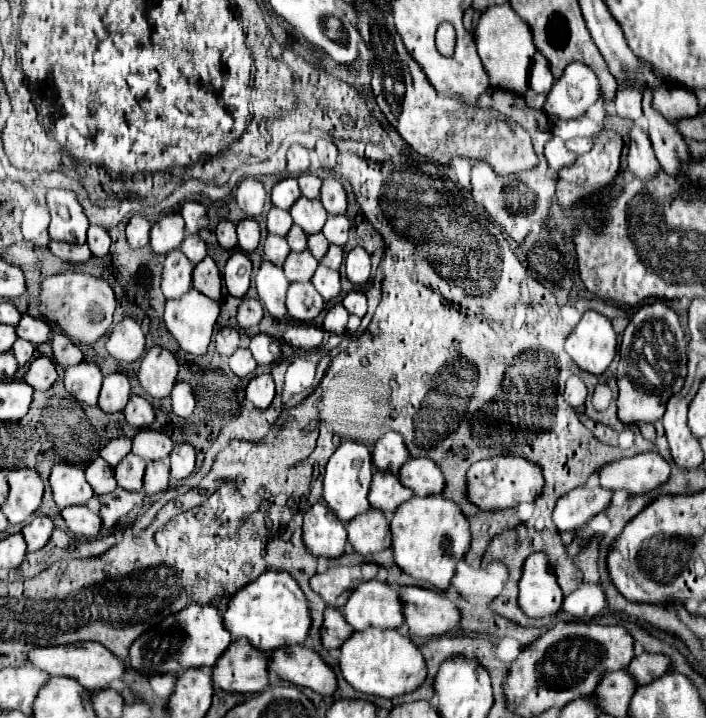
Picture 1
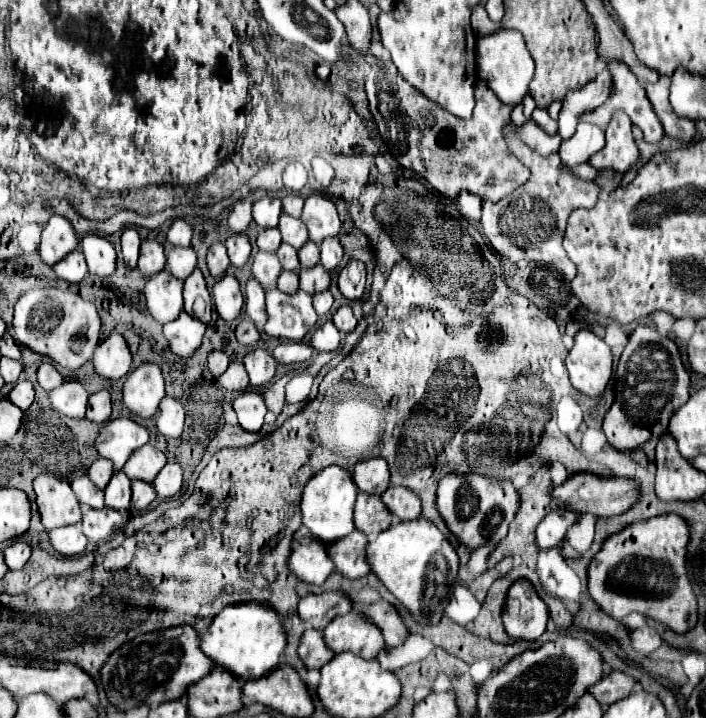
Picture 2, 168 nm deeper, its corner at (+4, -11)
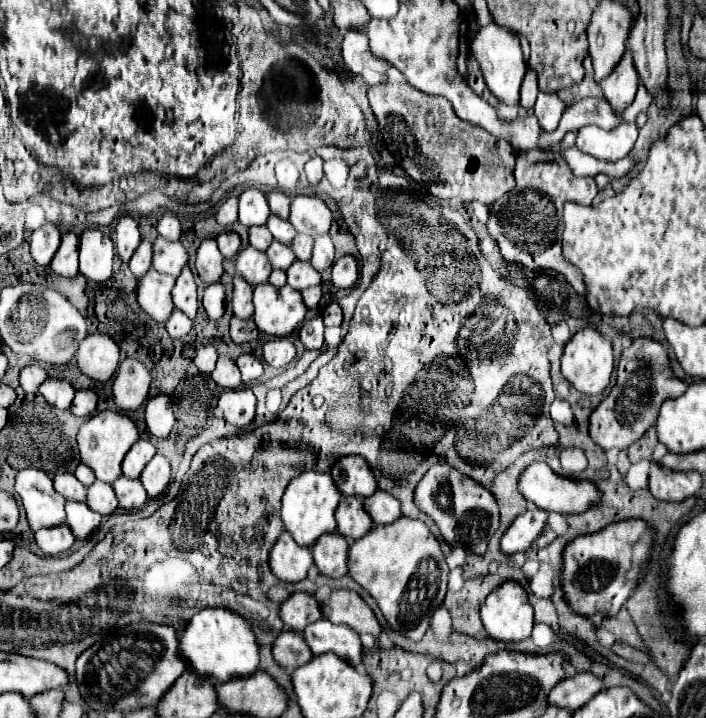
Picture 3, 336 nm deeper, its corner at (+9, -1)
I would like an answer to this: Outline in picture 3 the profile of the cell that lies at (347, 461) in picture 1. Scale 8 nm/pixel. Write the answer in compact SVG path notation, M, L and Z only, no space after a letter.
M305 471L293 477L281 497L281 521L285 531L291 533L295 543L303 547L311 547L325 533L335 533L337 531L335 509L339 505L339 499L341 493L337 491L329 473Z

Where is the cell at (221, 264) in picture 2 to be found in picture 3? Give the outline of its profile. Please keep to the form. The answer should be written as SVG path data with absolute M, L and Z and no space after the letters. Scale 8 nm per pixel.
M205 239L201 247L197 249L197 259L195 259L195 269L197 275L207 283L217 283L223 275L223 255L217 249L215 239Z

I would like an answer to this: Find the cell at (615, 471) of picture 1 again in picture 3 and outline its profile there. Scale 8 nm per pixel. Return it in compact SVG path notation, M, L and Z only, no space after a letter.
M531 463L523 475L519 477L519 493L525 497L527 503L533 503L535 507L543 511L555 511L555 513L583 513L593 505L593 501L599 501L601 493L597 493L597 487L589 481L571 481L567 477L555 475L549 465L545 463Z

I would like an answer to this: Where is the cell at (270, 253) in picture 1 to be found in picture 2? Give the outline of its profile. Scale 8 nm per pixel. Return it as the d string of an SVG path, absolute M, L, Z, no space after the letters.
M258 251L252 261L252 275L256 281L262 283L264 289L270 289L276 285L276 279L282 271L282 265L278 263L278 255L270 251Z

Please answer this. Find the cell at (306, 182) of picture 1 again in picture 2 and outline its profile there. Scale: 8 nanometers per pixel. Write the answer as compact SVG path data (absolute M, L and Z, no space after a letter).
M288 193L284 199L282 199L282 207L284 207L284 213L288 215L294 215L294 217L300 217L302 215L302 203L304 203L304 195L298 193Z

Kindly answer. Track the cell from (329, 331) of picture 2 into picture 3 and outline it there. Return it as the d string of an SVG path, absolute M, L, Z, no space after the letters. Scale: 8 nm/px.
M313 317L307 319L299 329L299 339L305 345L305 349L323 349L323 319Z

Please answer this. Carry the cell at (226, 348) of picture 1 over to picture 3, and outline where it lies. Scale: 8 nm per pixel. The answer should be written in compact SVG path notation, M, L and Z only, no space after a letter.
M205 345L197 351L197 355L193 357L193 363L197 365L197 369L201 373L211 373L215 369L215 361L217 361L217 351L213 345Z

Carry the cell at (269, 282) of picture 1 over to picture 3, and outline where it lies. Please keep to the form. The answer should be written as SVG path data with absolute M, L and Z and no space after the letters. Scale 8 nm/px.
M235 275L233 277L233 299L231 299L235 317L251 319L251 315L253 315L251 297L253 297L253 289L249 287L249 283L241 275Z

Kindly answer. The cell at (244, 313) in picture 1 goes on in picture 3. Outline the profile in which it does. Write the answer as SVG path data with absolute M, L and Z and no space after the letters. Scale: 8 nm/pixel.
M233 317L231 319L231 339L239 345L243 343L251 343L259 337L259 331L255 327L255 323L249 319L249 321L243 321L243 319L237 319Z

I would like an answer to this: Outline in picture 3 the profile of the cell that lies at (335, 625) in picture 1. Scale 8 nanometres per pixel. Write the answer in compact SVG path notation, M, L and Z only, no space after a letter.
M281 631L279 637L273 641L273 659L293 671L313 659L313 653L309 651L305 639L293 631Z

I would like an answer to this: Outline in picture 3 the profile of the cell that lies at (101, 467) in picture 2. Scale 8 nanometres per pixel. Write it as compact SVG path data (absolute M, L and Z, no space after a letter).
M79 463L79 467L75 469L75 477L85 485L85 487L89 487L89 485L93 485L93 481L95 481L95 475L93 475L93 471L87 467L87 465L83 465L83 463Z

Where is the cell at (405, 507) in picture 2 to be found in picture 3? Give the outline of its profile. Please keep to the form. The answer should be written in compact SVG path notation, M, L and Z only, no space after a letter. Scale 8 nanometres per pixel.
M379 489L371 497L363 499L363 507L371 515L373 525L389 525L397 521L401 515L401 503L389 493Z

